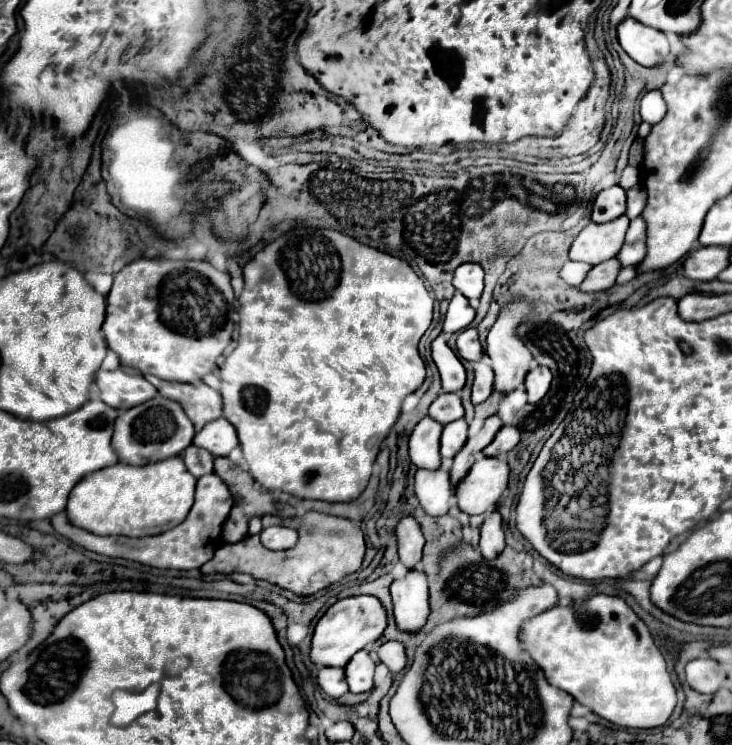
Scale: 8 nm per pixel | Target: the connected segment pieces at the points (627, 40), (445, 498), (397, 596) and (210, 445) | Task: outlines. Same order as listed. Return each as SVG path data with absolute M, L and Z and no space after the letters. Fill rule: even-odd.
M625 17L617 25L617 39L625 53L645 67L659 65L659 61L669 55L667 35L635 21L633 17Z
M439 467L435 471L417 469L415 495L419 497L427 515L431 515L431 517L445 515L449 509L449 499L453 495L453 487L451 487L447 469L443 469L443 467Z
M411 569L403 579L391 583L391 597L395 605L395 621L403 631L417 631L425 625L429 615L427 575Z
M215 419L209 421L197 435L193 441L197 447L205 447L213 457L225 457L229 455L229 451L233 447L239 445L237 441L237 433L233 429L233 425L227 419Z

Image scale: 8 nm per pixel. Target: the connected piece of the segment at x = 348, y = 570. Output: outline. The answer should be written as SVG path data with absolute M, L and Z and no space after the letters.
M307 511L301 517L283 519L277 515L265 515L263 527L269 525L287 525L299 531L299 541L295 547L285 551L271 551L265 549L259 541L259 535L249 535L235 545L221 545L215 551L215 557L201 567L201 573L249 573L255 579L263 579L267 583L279 585L281 589L293 591L295 595L313 595L333 583L339 583L343 577L359 571L363 555L365 555L365 541L363 531L357 523L343 517L333 517L319 511Z

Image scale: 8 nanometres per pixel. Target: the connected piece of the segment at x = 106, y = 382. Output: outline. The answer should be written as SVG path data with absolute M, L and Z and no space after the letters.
M99 369L95 385L101 393L101 399L121 411L141 405L143 401L149 401L157 395L157 389L143 375L131 375L123 369Z

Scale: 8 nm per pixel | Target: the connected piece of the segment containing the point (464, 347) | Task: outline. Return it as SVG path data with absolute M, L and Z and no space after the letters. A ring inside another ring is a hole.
M467 327L457 337L457 351L465 361L479 361L483 357L483 349L477 337L475 327Z

